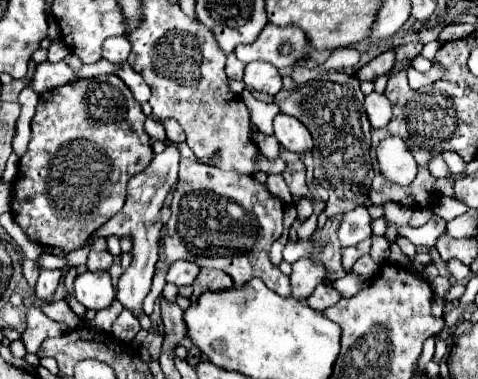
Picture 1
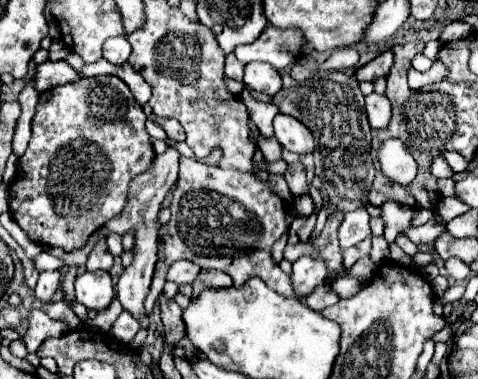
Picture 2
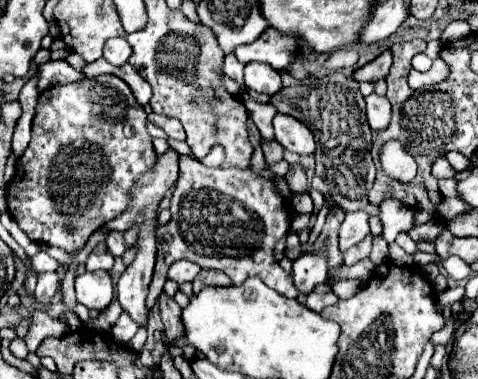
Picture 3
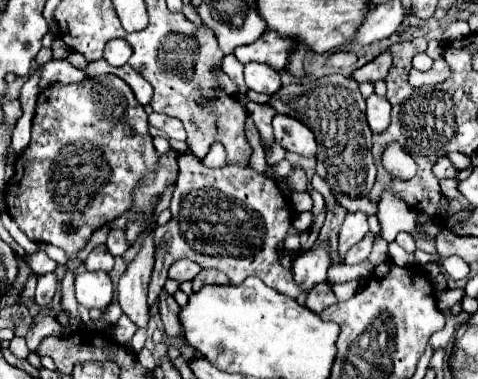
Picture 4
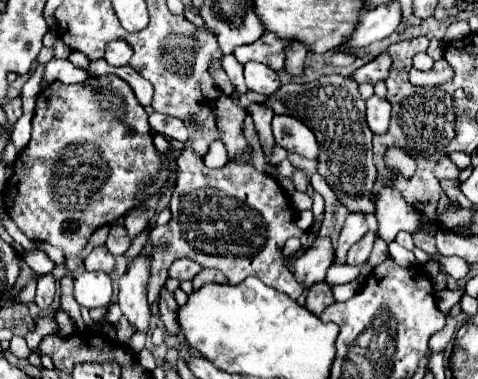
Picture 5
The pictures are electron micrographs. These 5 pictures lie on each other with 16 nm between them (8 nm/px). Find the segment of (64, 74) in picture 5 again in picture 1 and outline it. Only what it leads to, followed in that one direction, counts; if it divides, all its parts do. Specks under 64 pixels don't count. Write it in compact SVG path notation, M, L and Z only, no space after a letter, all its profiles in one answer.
M42 62L34 70L34 76L30 80L30 88L36 94L44 94L44 92L58 88L58 86L64 86L72 80L76 80L76 76L68 64L64 64L64 62L56 62L56 64Z

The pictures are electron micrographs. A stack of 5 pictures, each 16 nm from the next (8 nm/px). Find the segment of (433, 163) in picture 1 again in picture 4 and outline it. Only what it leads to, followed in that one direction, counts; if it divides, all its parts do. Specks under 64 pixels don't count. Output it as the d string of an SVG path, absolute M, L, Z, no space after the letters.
M442 156L440 160L436 160L432 172L434 172L436 178L456 178L456 174L458 174L458 170L450 164L450 160L446 156Z

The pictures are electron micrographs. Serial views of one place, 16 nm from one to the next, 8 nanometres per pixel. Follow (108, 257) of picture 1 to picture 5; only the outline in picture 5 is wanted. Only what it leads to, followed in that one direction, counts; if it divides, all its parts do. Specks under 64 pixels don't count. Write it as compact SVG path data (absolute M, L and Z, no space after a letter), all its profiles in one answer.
M102 244L102 246L96 246L96 248L88 254L88 258L84 260L84 266L86 266L86 270L102 270L102 272L110 274L112 268L114 268L114 256L112 256L112 254L108 252L108 248Z

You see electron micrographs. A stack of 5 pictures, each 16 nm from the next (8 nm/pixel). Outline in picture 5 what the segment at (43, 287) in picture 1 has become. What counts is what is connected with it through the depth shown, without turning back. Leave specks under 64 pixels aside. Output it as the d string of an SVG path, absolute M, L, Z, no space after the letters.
M44 274L38 278L38 288L36 288L36 304L40 310L48 310L52 306L56 294L56 278L52 274Z

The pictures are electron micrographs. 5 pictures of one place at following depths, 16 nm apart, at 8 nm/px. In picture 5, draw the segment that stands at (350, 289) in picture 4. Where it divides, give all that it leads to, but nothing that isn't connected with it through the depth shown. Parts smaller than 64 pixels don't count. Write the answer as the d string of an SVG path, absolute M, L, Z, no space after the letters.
M356 280L354 282L332 286L332 292L334 292L336 300L348 300L348 298L352 298L356 294L356 290L358 290L358 282Z

